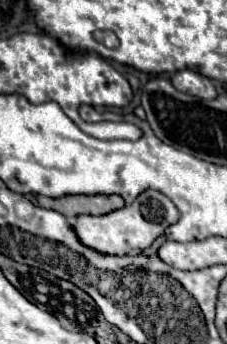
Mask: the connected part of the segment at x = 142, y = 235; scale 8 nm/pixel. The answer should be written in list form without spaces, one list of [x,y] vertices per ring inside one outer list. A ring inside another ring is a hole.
[[[146,190],[140,194],[130,206],[124,206],[120,210],[114,210],[104,216],[76,216],[72,230],[78,234],[78,240],[100,252],[100,254],[114,254],[114,256],[130,256],[138,254],[140,250],[146,250],[170,224],[178,220],[180,212],[172,204],[168,196],[164,196],[158,190]],[[142,204],[144,204],[144,214],[142,214]]]

